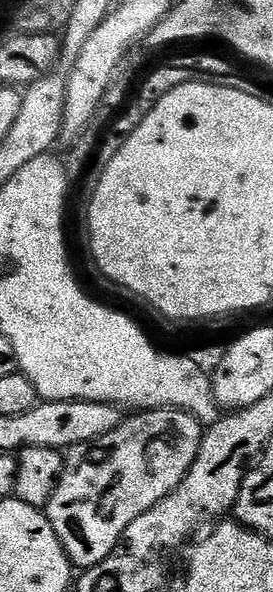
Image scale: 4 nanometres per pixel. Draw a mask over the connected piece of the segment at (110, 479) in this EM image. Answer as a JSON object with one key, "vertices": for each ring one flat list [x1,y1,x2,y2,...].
{"vertices":[[156,408,127,415,125,419,123,419,122,424,116,426,116,430,112,430,92,442,80,442,76,446,69,448,64,456,62,476,59,478,56,490,52,494,52,498,49,504,46,505,44,511,46,517,52,522,52,530,56,530,56,538,60,538,60,542,68,554,71,565,73,565,75,569,85,570,96,566,100,562,104,562,104,558,108,558,112,554,112,550,116,550,118,543,125,537,128,526,132,522,136,522,136,518,140,518,140,514,152,510,152,506,156,506,156,502,160,502,170,492,175,492,180,486,180,482,184,482,184,478,188,474,188,470,200,450,203,431,203,425,199,424,196,417,190,415,188,412,181,412,178,408]]}

